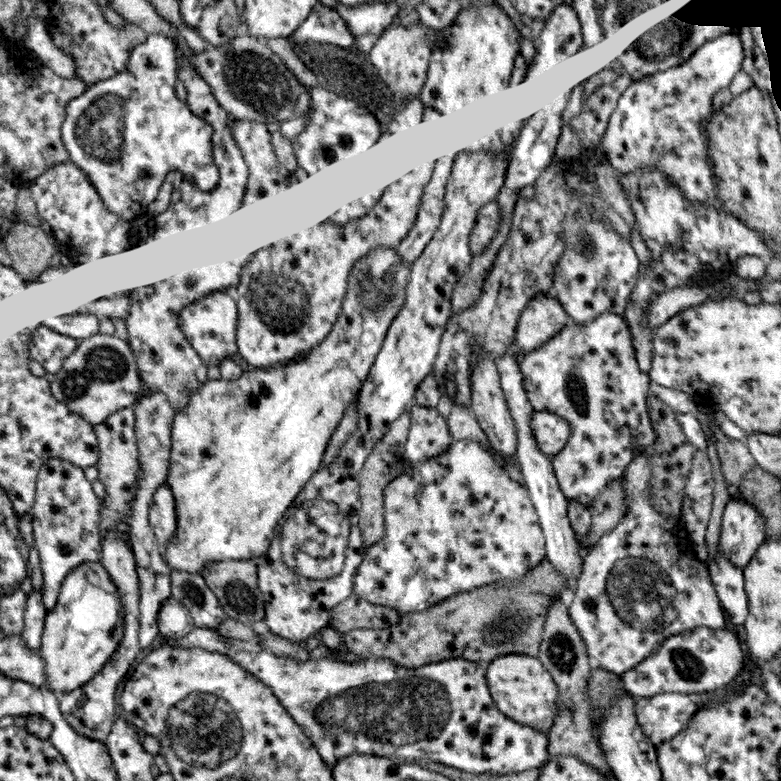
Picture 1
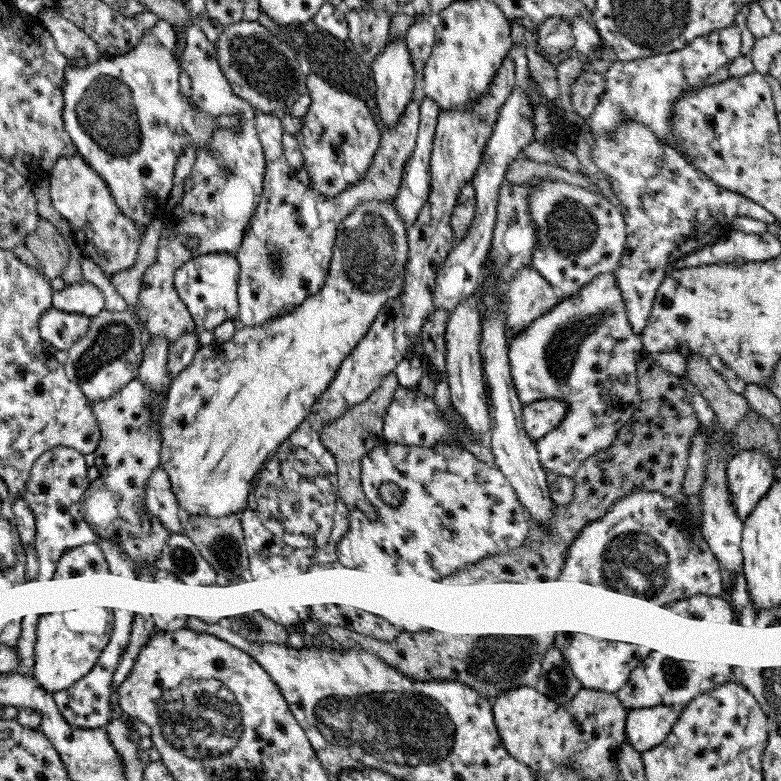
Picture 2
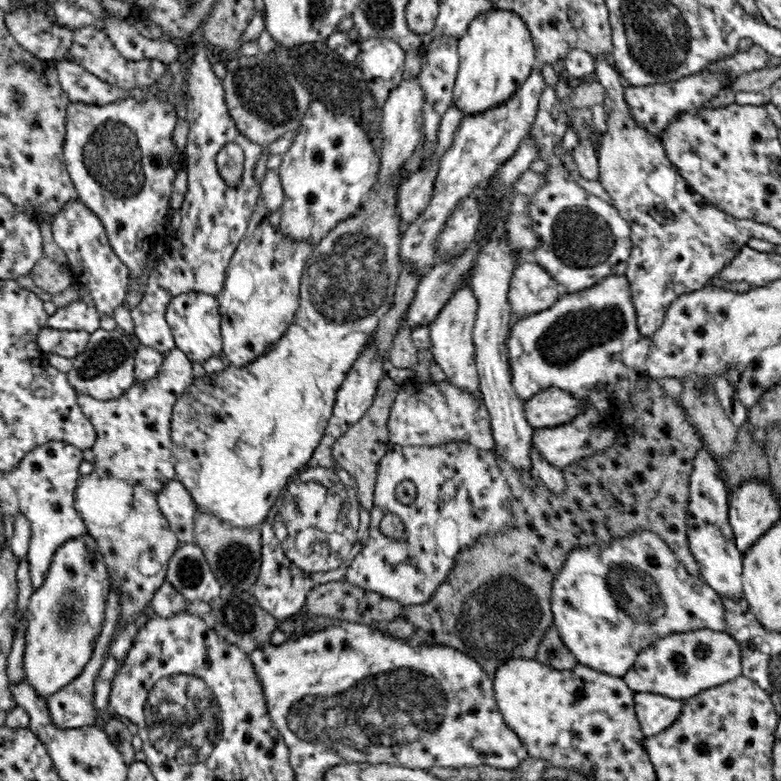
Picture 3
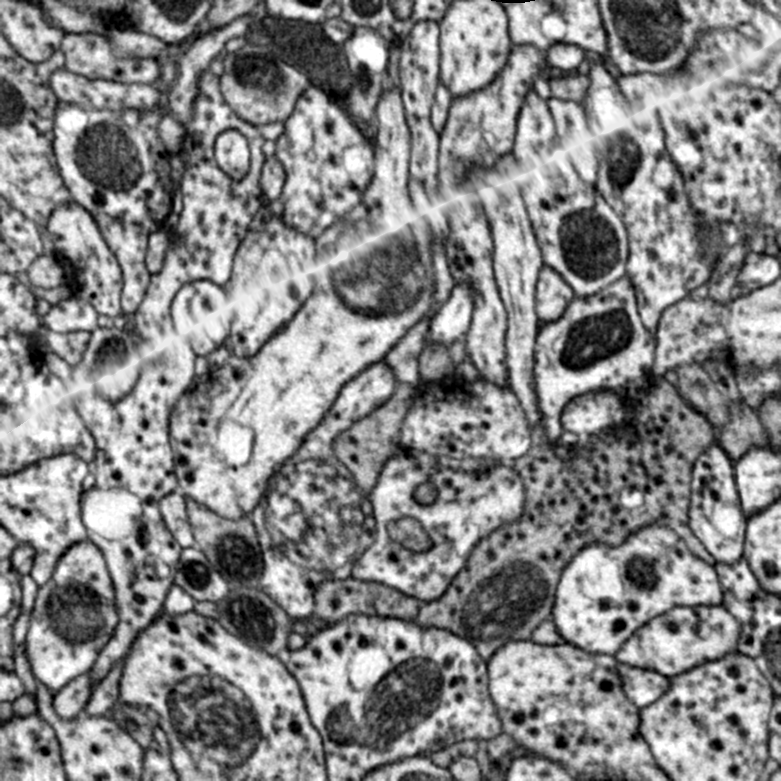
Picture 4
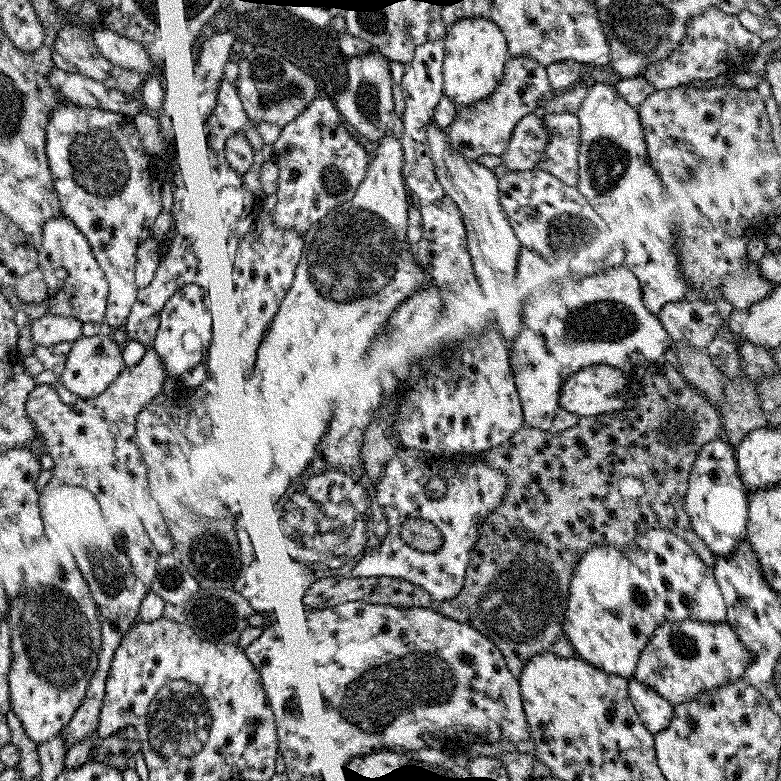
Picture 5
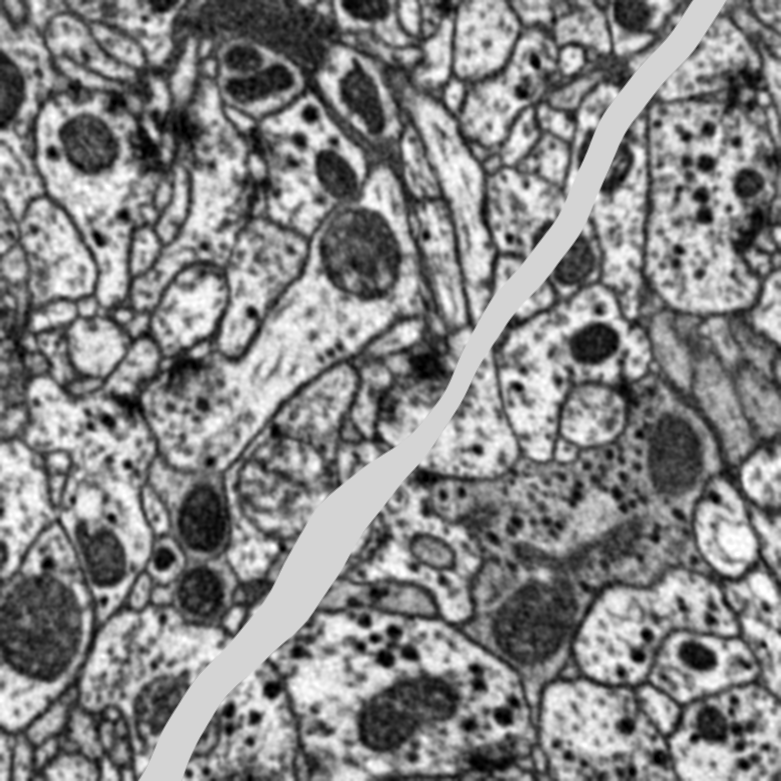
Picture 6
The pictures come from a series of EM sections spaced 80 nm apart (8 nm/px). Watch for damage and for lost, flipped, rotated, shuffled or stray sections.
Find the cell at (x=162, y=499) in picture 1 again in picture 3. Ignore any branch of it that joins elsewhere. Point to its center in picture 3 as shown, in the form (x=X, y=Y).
(x=174, y=501)

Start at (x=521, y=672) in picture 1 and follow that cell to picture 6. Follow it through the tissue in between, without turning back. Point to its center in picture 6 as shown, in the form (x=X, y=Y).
(x=601, y=750)

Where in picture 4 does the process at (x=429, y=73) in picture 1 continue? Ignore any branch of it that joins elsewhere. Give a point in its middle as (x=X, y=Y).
(x=472, y=40)

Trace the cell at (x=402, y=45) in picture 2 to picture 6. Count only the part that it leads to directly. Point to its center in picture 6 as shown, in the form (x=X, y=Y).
(x=367, y=264)

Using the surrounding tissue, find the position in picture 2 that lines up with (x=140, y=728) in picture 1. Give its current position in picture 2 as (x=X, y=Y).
(x=136, y=717)

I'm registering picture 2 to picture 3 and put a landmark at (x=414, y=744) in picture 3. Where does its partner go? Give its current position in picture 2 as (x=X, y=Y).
(x=428, y=768)

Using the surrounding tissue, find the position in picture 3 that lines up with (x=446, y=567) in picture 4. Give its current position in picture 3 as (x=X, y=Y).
(x=434, y=571)

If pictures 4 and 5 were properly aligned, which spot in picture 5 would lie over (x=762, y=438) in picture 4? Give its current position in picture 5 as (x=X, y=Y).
(x=765, y=426)

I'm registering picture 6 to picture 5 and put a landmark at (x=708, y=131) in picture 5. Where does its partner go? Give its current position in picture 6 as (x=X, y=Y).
(x=711, y=139)

